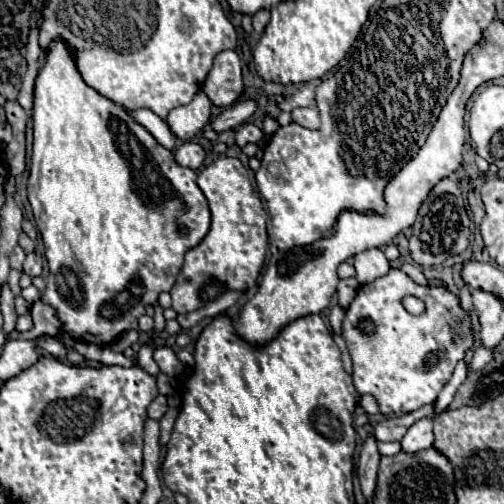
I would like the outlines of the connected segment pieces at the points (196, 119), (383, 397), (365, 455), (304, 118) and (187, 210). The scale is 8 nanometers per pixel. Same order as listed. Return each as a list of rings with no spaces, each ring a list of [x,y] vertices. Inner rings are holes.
[[[201,90],[193,98],[193,102],[189,102],[185,106],[177,106],[175,110],[171,110],[169,116],[165,118],[165,122],[169,124],[171,132],[179,140],[187,142],[209,122],[209,116],[211,116],[211,102]]]
[[[391,268],[387,276],[373,280],[371,284],[363,284],[357,290],[355,300],[347,308],[343,320],[343,340],[347,342],[347,350],[353,360],[353,384],[359,394],[373,394],[379,402],[379,410],[385,416],[399,416],[401,412],[413,412],[423,408],[425,404],[433,404],[453,374],[453,368],[459,360],[465,358],[467,350],[473,348],[473,328],[469,312],[461,308],[459,298],[443,286],[419,286],[405,272]],[[405,296],[415,296],[423,300],[425,312],[415,316],[409,314],[403,306]],[[361,318],[369,318],[375,322],[377,330],[373,334],[363,334],[357,328]]]
[[[369,436],[365,440],[365,446],[361,450],[359,456],[359,482],[361,482],[361,492],[365,500],[371,500],[375,494],[375,486],[377,486],[377,468],[379,468],[379,450],[377,450],[377,442],[373,436]]]
[[[295,108],[291,112],[293,120],[305,128],[311,128],[311,130],[317,130],[321,126],[319,122],[319,110],[317,108]]]
[[[53,40],[49,44],[47,54],[45,54],[45,64],[37,74],[35,92],[33,92],[33,154],[31,154],[31,166],[29,166],[27,196],[29,196],[33,216],[45,244],[45,256],[51,270],[51,276],[47,276],[47,290],[43,292],[41,300],[51,304],[57,310],[57,316],[61,320],[61,330],[69,332],[75,340],[93,342],[99,346],[113,344],[113,340],[119,334],[131,328],[137,330],[137,318],[145,314],[145,306],[155,304],[161,292],[169,292],[173,288],[175,278],[181,272],[185,252],[197,246],[209,230],[211,214],[209,214],[207,198],[203,196],[203,192],[199,192],[199,186],[195,184],[195,180],[197,180],[195,170],[175,164],[173,152],[165,150],[139,122],[135,122],[135,118],[123,106],[107,100],[97,90],[85,84],[85,80],[81,78],[77,70],[75,54],[71,52],[71,48],[67,48],[67,44],[63,44],[63,40]]]

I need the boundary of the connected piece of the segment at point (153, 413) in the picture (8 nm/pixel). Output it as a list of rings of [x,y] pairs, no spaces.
[[[157,396],[151,404],[149,404],[149,408],[147,408],[147,412],[149,412],[149,418],[153,418],[153,420],[159,420],[165,412],[167,412],[167,398],[165,396]]]

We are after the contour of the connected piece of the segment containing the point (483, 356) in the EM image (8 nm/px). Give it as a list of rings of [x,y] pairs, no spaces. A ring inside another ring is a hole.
[[[475,348],[475,354],[473,354],[473,360],[471,360],[471,368],[473,370],[479,370],[483,368],[489,360],[493,358],[493,350],[491,348]]]

